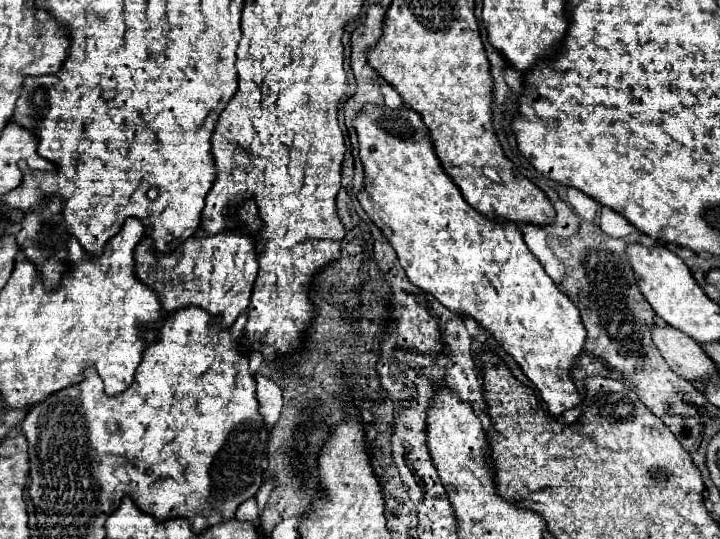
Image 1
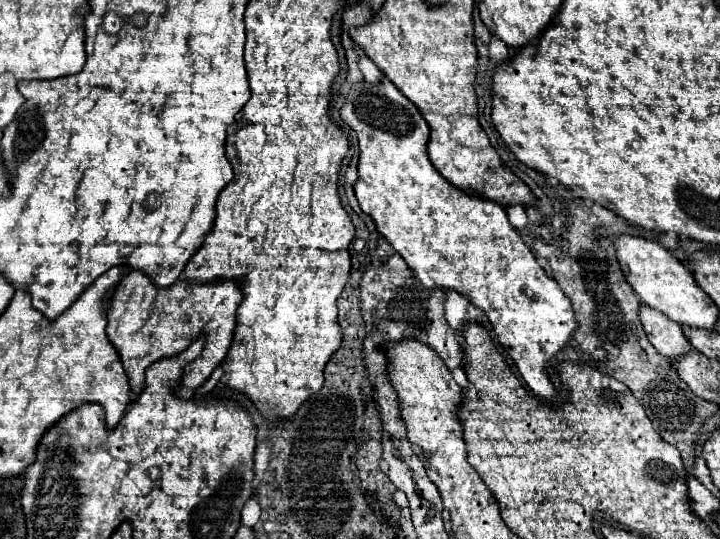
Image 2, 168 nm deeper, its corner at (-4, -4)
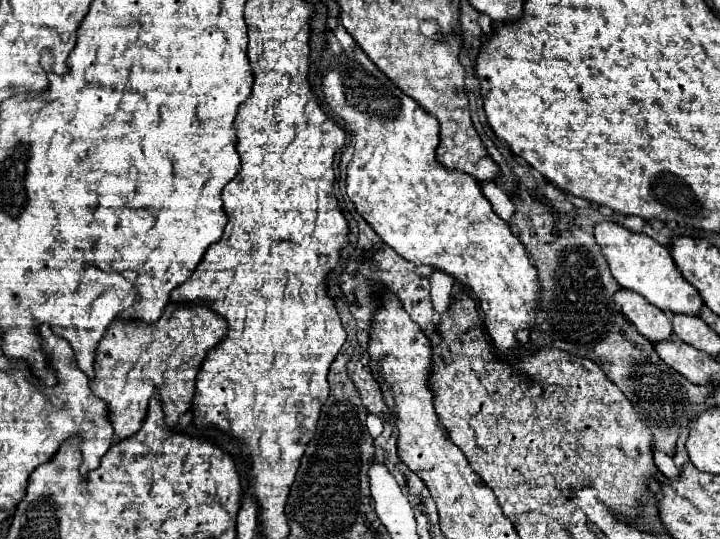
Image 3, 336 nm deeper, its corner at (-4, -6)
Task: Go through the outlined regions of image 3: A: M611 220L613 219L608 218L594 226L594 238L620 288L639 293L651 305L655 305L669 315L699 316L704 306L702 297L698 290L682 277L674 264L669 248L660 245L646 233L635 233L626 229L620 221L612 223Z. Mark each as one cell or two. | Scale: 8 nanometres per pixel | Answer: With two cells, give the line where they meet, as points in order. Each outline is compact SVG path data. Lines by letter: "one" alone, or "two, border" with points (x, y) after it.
A: one

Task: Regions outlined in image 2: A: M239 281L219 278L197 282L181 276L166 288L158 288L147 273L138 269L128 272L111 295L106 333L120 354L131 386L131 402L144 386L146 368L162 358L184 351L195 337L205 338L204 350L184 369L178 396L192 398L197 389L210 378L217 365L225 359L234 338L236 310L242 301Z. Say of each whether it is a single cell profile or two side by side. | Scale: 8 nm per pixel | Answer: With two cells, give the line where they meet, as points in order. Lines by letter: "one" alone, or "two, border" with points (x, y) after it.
A: one

